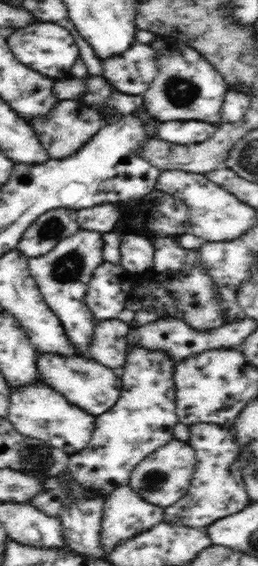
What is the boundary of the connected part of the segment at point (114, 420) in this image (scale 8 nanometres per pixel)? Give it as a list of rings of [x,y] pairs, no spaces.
[[[130,346],[127,355],[126,365],[123,365],[119,371],[122,391],[118,401],[107,412],[95,417],[94,424],[96,427],[94,427],[88,448],[69,456],[69,464],[66,470],[70,472],[74,482],[70,486],[66,486],[60,477],[49,478],[43,481],[42,491],[30,499],[30,504],[49,516],[59,517],[63,507],[73,498],[71,497],[71,490],[94,490],[106,499],[112,490],[129,483],[132,470],[138,465],[138,462],[148,455],[154,454],[154,451],[158,451],[160,447],[174,439],[174,427],[179,423],[176,414],[174,381],[172,381],[174,360],[162,350],[148,351],[148,348],[144,348],[144,346]]]

